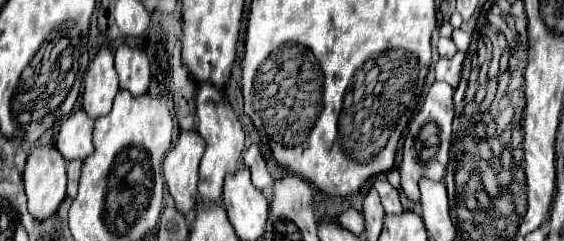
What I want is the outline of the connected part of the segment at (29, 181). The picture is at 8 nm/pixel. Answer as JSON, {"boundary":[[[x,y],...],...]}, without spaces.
{"boundary":[[[54,146],[34,148],[24,170],[24,188],[28,196],[28,212],[36,220],[46,220],[56,214],[60,202],[66,198],[66,160]]]}

